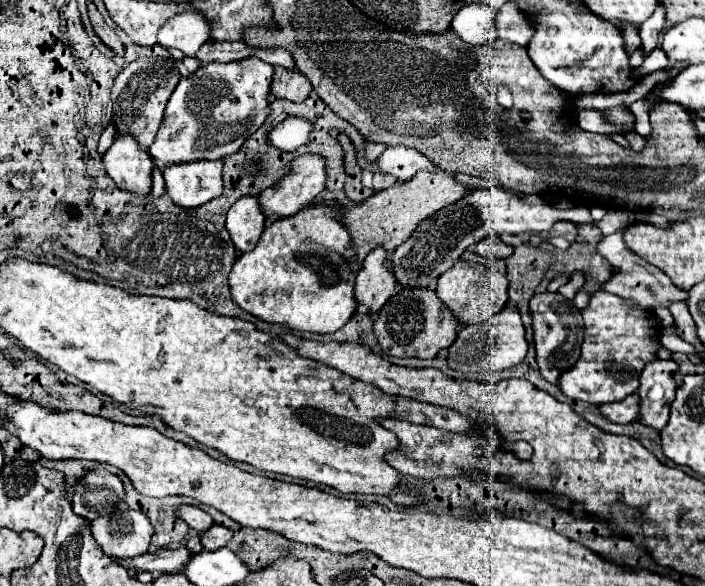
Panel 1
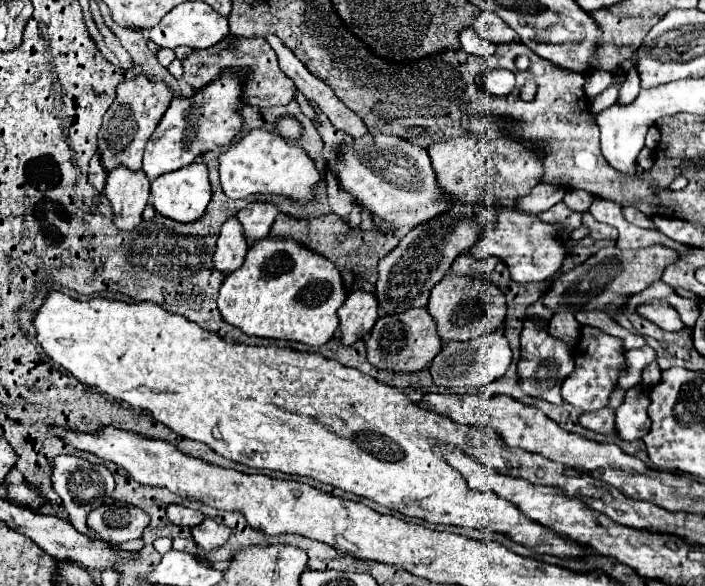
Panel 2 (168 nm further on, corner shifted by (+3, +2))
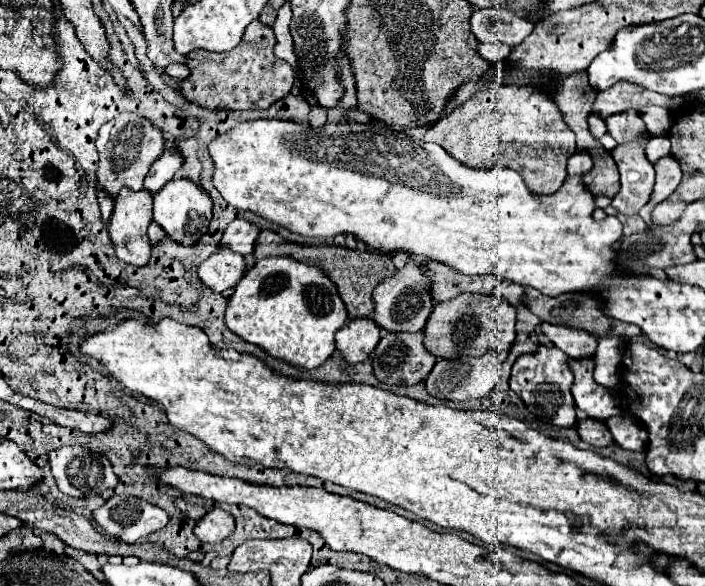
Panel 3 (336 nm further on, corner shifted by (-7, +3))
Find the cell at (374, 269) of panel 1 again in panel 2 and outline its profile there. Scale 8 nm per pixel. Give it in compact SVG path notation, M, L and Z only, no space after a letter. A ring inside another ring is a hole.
M352 291L348 293L344 305L338 309L340 319L340 339L344 345L352 345L354 341L366 337L378 319L378 303L376 295L368 291Z

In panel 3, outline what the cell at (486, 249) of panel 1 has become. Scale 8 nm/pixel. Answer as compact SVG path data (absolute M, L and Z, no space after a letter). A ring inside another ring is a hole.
M434 260L424 262L422 272L432 282L430 290L432 290L434 302L446 302L464 292L492 294L500 282L496 276L464 276L458 270Z

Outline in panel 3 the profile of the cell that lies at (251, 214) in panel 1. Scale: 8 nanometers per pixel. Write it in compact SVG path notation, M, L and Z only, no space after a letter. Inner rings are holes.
M230 248L216 250L210 258L206 258L198 266L198 278L204 286L208 286L212 292L224 292L226 288L232 288L238 284L238 280L246 272L246 262L240 254L232 252Z

